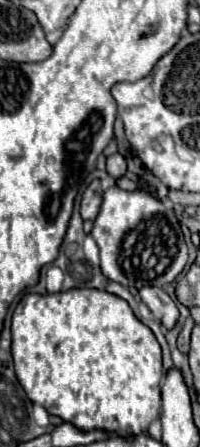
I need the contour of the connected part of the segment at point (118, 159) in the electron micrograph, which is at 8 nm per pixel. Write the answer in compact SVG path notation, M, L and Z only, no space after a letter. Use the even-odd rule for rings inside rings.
M112 154L112 156L108 156L106 158L106 170L108 170L108 174L112 176L112 178L120 178L120 176L124 176L126 174L126 160L124 160L124 156L122 154Z

